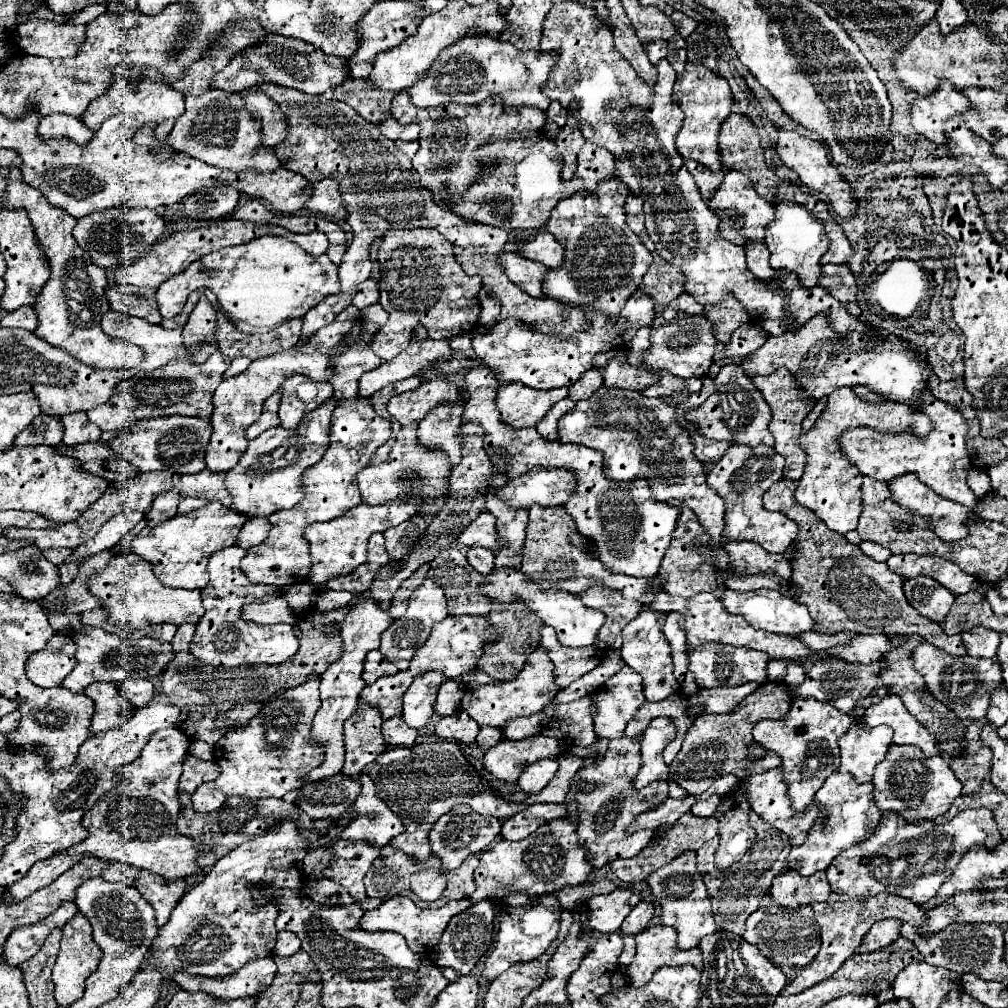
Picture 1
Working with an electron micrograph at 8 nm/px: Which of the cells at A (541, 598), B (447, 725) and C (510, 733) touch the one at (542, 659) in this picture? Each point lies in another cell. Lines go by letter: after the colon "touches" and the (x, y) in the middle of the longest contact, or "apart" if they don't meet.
A: apart
B: touches (470, 716)
C: touches (520, 718)

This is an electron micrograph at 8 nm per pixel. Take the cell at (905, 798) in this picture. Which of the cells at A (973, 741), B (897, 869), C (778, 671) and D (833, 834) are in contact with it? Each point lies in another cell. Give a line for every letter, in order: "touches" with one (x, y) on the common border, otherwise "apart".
A: touches (954, 774)
B: touches (905, 819)
C: apart
D: touches (874, 798)

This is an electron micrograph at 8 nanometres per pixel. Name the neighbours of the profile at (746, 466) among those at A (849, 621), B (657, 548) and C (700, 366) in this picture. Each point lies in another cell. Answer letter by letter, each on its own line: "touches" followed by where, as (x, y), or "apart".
A: touches (779, 511)
B: apart
C: apart

